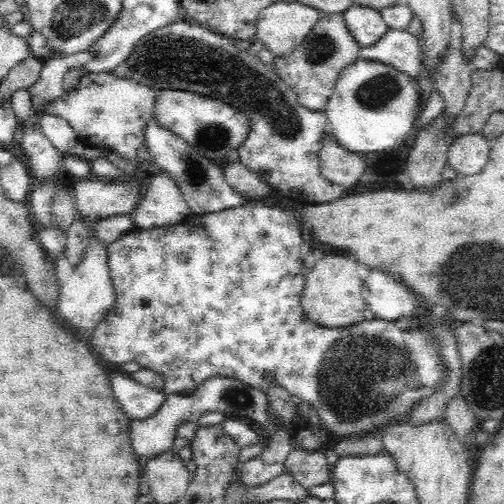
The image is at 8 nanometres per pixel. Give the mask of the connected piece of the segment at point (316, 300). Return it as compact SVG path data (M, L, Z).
M324 252L322 258L310 268L306 274L306 284L302 292L302 308L308 320L320 326L336 326L346 328L350 324L358 324L364 320L366 298L364 298L364 280L358 278L356 266L360 262L350 254L340 252Z

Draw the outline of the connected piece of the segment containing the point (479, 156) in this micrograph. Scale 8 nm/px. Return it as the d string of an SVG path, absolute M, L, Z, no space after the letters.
M482 134L462 136L448 150L448 166L458 176L470 176L484 170L488 164L490 146Z

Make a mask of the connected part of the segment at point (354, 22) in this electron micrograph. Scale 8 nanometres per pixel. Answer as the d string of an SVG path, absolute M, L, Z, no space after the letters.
M350 6L344 12L344 20L350 34L362 48L376 44L376 40L380 40L380 36L388 32L388 22L384 22L380 10L368 6Z

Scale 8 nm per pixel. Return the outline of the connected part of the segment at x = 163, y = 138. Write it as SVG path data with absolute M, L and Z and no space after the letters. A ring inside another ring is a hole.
M152 118L148 122L148 128L144 130L144 146L150 152L150 160L176 182L176 186L180 188L180 194L188 202L188 208L192 214L206 216L206 214L224 212L224 210L238 208L238 206L246 204L246 198L238 196L236 190L226 182L226 176L220 170L220 166L212 164L210 158L200 154L186 140L180 140L180 136L170 132L156 118Z

